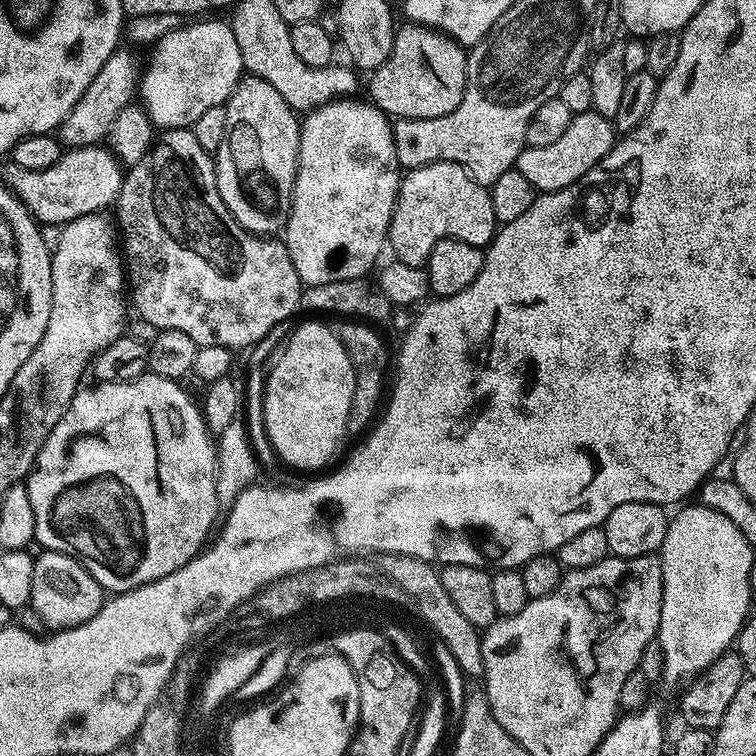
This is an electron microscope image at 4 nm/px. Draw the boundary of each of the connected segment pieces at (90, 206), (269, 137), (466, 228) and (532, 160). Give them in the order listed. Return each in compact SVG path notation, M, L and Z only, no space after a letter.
M104 146L68 148L61 151L58 162L46 166L46 170L26 170L11 162L5 164L3 183L16 193L44 226L63 226L74 218L82 218L82 214L111 209L125 178L115 153Z
M245 75L224 109L226 138L214 153L218 194L245 230L253 236L275 237L288 225L292 209L301 121L282 94L257 76Z
M434 162L421 168L403 173L400 186L396 189L396 205L388 227L387 247L397 261L424 268L430 250L446 238L470 242L484 248L491 244L498 225L491 191L479 184L461 164Z
M594 111L578 112L573 115L570 126L566 126L565 132L553 143L524 147L518 154L515 168L530 181L530 186L534 186L537 193L562 190L594 170L594 166L598 166L598 162L610 154L617 139L618 133L613 121Z

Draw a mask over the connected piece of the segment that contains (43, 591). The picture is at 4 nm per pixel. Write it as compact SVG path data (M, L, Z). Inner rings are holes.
M41 551L34 559L34 590L32 591L31 608L38 613L49 629L73 628L82 622L90 622L98 610L102 610L106 599L106 589L92 577L73 556L61 552Z

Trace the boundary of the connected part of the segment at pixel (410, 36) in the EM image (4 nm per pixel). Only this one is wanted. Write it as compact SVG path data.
M419 25L396 28L390 54L372 73L368 84L371 103L385 116L402 120L442 118L462 102L468 57L465 49L442 34Z

